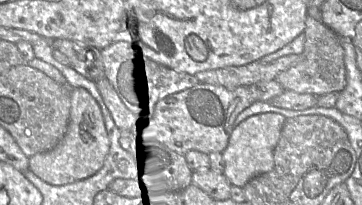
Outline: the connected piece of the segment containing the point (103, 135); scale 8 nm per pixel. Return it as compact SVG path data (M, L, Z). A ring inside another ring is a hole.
M84 88L71 89L70 100L69 124L63 139L52 150L29 158L29 171L53 186L62 186L93 176L102 168L110 150L109 133L97 101Z

